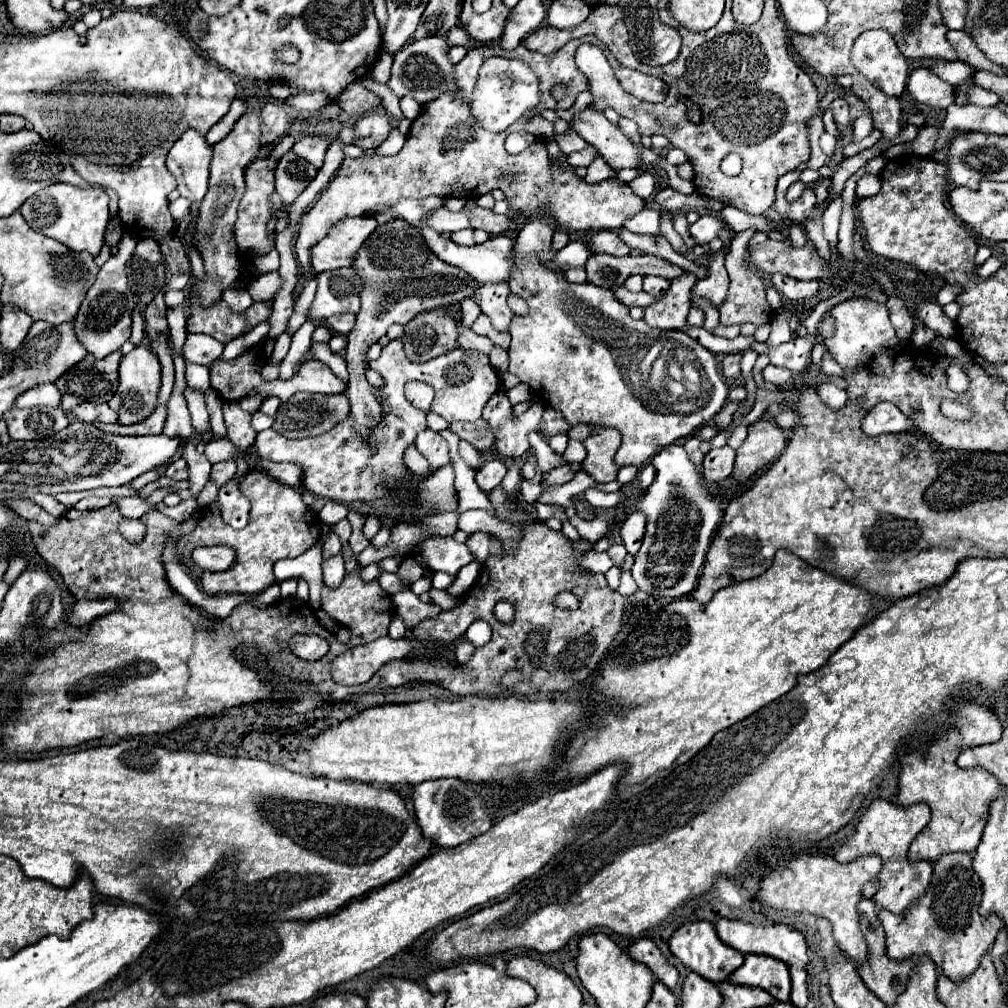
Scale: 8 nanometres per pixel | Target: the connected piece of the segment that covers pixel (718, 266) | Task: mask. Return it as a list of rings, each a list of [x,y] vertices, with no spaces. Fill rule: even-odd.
[[[709,253],[709,277],[703,281],[697,281],[693,287],[693,297],[707,297],[713,301],[713,305],[721,305],[727,297],[727,287],[729,279],[723,267],[723,253]]]

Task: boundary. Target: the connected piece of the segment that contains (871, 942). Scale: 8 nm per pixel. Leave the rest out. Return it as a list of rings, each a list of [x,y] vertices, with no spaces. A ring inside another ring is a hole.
[[[861,897],[859,905],[857,905],[857,911],[859,911],[859,921],[861,921],[861,931],[867,939],[867,947],[869,947],[869,955],[867,955],[867,961],[859,967],[859,975],[863,977],[865,985],[887,1005],[891,1007],[895,1003],[895,997],[899,993],[905,991],[907,983],[909,983],[909,973],[911,973],[911,967],[915,965],[913,961],[905,959],[903,963],[895,963],[895,959],[887,959],[887,949],[885,949],[885,933],[883,933],[883,927],[877,919],[877,907],[875,907],[875,901],[873,899],[867,899],[867,897]]]

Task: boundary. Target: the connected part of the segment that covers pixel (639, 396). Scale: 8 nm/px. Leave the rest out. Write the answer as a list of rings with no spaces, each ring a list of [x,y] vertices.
[[[537,215],[535,219],[531,217],[527,221],[527,225],[521,229],[517,241],[515,241],[515,263],[519,263],[519,267],[515,267],[515,275],[511,275],[509,279],[509,287],[515,295],[523,297],[525,303],[529,305],[529,315],[525,317],[519,317],[519,315],[513,315],[511,319],[511,325],[509,325],[509,333],[511,333],[511,345],[509,345],[509,373],[517,375],[519,381],[527,383],[539,397],[543,397],[541,401],[557,411],[563,413],[563,417],[571,423],[571,425],[579,425],[579,423],[593,423],[593,425],[601,425],[601,427],[613,427],[621,433],[623,437],[623,443],[615,455],[615,463],[619,467],[623,465],[645,465],[645,461],[649,461],[653,455],[657,455],[663,447],[671,445],[673,441],[677,441],[679,437],[685,437],[685,435],[693,435],[699,427],[707,425],[717,413],[719,409],[725,405],[727,401],[727,393],[729,393],[729,387],[725,385],[723,381],[723,375],[719,371],[719,363],[717,363],[717,357],[713,353],[709,353],[703,345],[695,343],[695,339],[691,339],[689,335],[685,335],[683,331],[659,331],[655,327],[647,327],[647,323],[643,319],[633,319],[629,315],[629,307],[623,305],[615,293],[611,289],[603,289],[603,287],[595,287],[591,283],[569,283],[565,279],[565,275],[559,271],[559,269],[553,269],[553,267],[547,267],[547,263],[551,263],[551,255],[555,255],[555,251],[551,249],[551,239],[553,239],[553,233],[555,233],[555,227],[551,223],[551,219],[547,215]]]

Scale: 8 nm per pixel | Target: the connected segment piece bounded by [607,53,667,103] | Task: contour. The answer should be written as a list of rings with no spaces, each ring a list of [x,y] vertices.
[[[611,53],[609,61],[615,69],[615,77],[621,81],[623,89],[631,95],[635,95],[641,101],[649,101],[649,103],[659,103],[667,97],[667,85],[663,83],[663,79],[653,77],[653,75],[645,75],[641,71],[635,69],[627,69],[627,67],[619,67],[619,63],[613,59]]]

